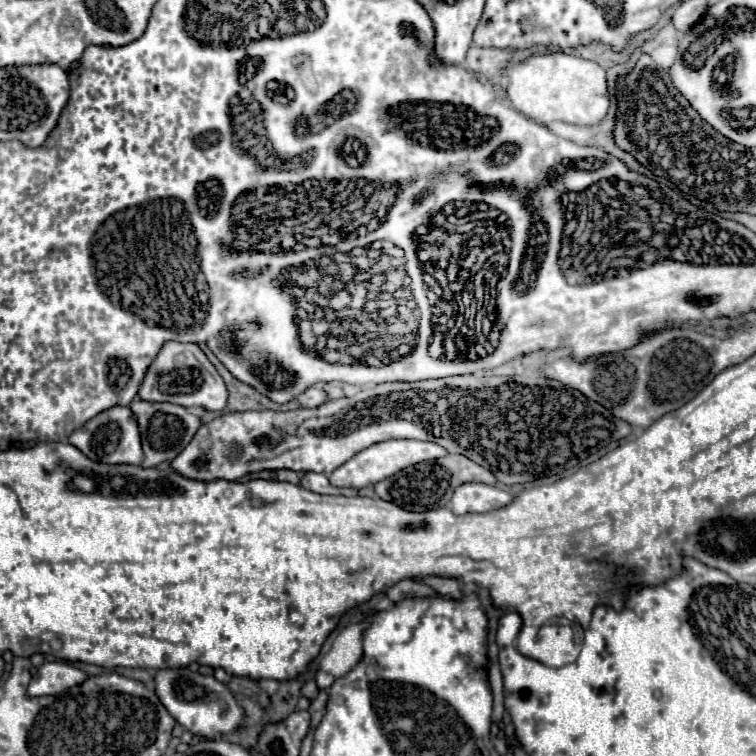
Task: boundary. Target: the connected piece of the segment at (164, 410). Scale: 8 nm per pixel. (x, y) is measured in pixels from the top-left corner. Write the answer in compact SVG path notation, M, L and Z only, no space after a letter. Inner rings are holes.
M136 397L130 403L130 409L134 411L138 425L140 425L142 449L144 449L142 467L156 467L164 461L172 461L174 457L178 457L178 453L190 443L192 435L202 425L196 415L188 413L184 407L174 405L174 403L154 403L154 401L144 401Z

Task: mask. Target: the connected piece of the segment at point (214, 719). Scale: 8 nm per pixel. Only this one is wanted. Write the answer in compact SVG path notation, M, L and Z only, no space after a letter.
M186 667L178 669L158 669L154 675L156 695L168 713L184 725L188 731L212 739L218 733L232 733L238 725L244 723L244 709L238 705L232 691L228 691L226 683L216 681L214 677L194 673Z

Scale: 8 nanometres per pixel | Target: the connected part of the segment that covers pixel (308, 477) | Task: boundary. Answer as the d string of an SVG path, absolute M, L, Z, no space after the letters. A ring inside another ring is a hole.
M306 473L302 479L302 487L314 491L314 493L328 493L328 495L356 495L354 489L340 489L340 487L332 487L326 475L320 473Z

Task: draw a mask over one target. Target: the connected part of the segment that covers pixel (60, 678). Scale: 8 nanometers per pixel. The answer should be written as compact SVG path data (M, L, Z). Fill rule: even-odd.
M46 661L36 677L32 677L32 683L28 687L30 697L38 695L58 695L70 687L82 685L86 681L86 673L74 665L62 663L62 661Z

